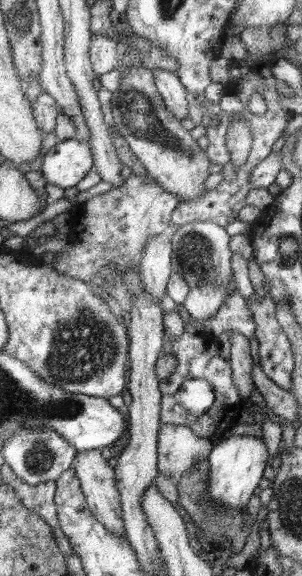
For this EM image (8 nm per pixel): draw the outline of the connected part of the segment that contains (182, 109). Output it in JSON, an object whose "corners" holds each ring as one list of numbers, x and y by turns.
{"corners":[[163,68,152,69,157,81,158,91,164,97,166,108,179,120,189,116,188,102,189,92,183,86,175,72]]}

